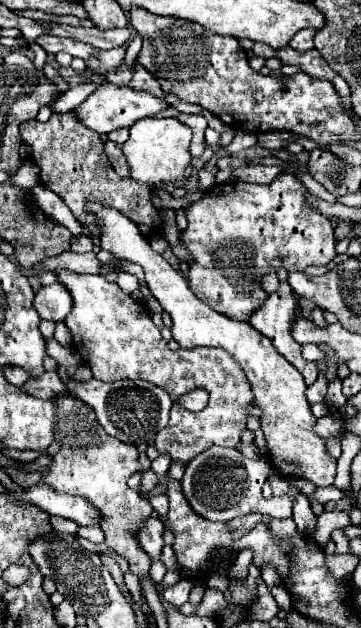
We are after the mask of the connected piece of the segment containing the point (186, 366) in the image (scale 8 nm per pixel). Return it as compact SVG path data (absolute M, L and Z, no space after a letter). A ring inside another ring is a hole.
M71 271L53 273L73 297L73 309L67 315L65 325L73 335L73 349L89 363L93 377L109 383L115 379L145 379L165 389L173 399L167 429L155 437L159 453L169 453L173 461L189 463L213 445L237 447L249 417L245 405L253 403L253 393L245 373L233 363L233 357L227 351L207 347L171 351L151 321L147 307L135 303L117 283L111 283L101 275L77 275ZM195 389L205 389L209 393L209 405L199 413L187 411L179 403L185 393Z

